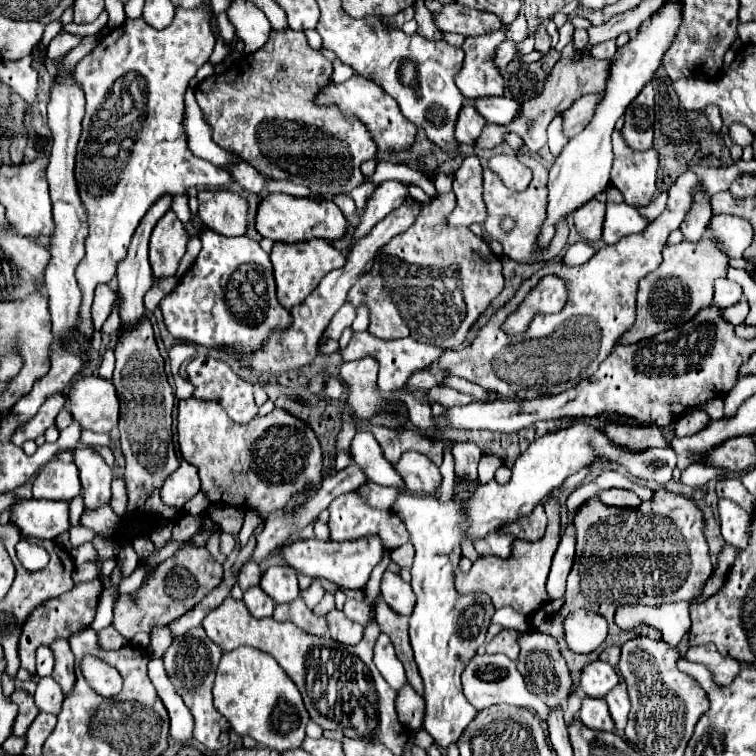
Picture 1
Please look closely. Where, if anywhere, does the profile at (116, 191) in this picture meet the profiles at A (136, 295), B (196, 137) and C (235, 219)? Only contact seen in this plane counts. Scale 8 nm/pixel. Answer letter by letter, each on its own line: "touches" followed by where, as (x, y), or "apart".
A: touches (136, 227)
B: touches (187, 138)
C: touches (215, 188)

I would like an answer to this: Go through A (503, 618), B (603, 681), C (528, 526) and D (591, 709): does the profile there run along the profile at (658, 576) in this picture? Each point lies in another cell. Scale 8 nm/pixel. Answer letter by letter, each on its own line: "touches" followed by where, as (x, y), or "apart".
A: touches (528, 622)
B: touches (586, 665)
C: apart
D: apart

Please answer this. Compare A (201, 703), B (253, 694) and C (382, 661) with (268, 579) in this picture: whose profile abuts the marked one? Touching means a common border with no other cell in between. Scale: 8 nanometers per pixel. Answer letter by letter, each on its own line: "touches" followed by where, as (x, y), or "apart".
A: apart
B: apart
C: apart

